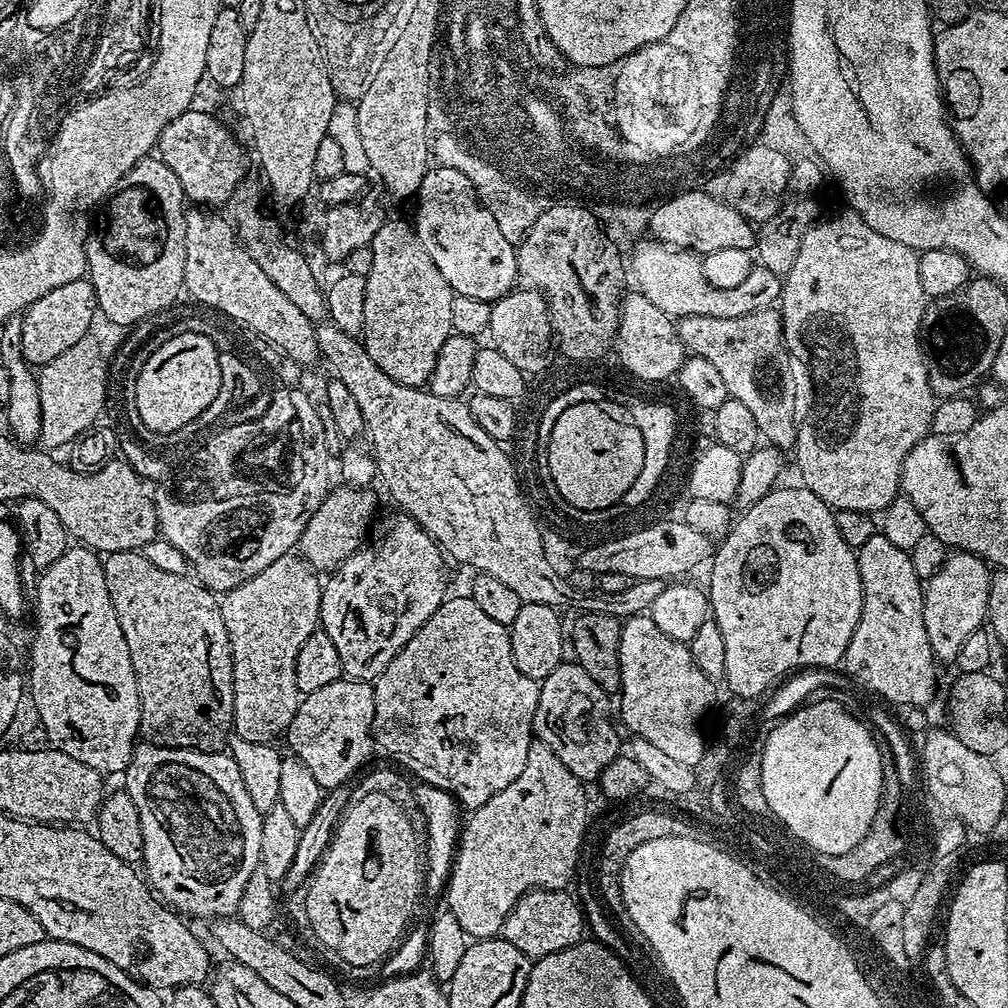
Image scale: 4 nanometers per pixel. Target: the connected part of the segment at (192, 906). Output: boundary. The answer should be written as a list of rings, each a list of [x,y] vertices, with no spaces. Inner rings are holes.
[[[148,742],[137,747],[132,753],[132,761],[124,769],[122,779],[124,779],[123,787],[130,794],[130,798],[134,798],[134,806],[138,806],[138,818],[142,818],[142,838],[144,839],[142,872],[153,893],[169,908],[185,917],[231,917],[236,912],[238,902],[242,902],[242,890],[246,890],[246,882],[250,882],[250,874],[254,874],[261,867],[260,851],[262,850],[263,815],[258,810],[254,810],[254,802],[250,802],[250,794],[246,794],[242,774],[238,774],[238,762],[234,762],[232,755],[224,750],[200,752],[196,748],[163,748],[161,744]]]

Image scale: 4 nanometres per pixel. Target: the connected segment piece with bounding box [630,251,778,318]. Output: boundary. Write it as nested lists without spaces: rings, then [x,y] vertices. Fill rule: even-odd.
[[[687,252],[685,256],[632,256],[630,276],[636,279],[635,287],[658,310],[667,316],[713,316],[714,318],[742,318],[742,314],[754,314],[754,310],[773,307],[778,296],[773,292],[744,292],[743,287],[719,288],[706,282],[706,274],[702,270],[702,259],[695,252]]]

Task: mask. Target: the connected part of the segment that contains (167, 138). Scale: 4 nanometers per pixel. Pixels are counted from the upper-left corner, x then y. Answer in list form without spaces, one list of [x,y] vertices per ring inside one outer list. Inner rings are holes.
[[[189,110],[178,114],[162,130],[158,141],[158,156],[170,170],[174,170],[178,182],[182,182],[185,197],[196,206],[220,206],[236,192],[244,180],[248,164],[244,161],[244,148],[236,136],[216,116],[208,112]]]

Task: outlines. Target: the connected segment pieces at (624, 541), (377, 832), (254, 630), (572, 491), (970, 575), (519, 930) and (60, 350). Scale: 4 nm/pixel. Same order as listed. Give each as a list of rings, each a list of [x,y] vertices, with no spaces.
[[[683,518],[676,520],[660,520],[649,528],[640,528],[637,532],[625,531],[616,534],[613,540],[600,540],[599,548],[583,555],[579,567],[595,572],[597,577],[602,574],[626,574],[629,581],[644,579],[660,579],[665,582],[675,578],[684,578],[700,563],[711,557],[714,552],[713,537],[702,534],[702,530],[694,530]]]
[[[366,794],[348,804],[327,851],[307,881],[305,896],[307,927],[348,966],[379,965],[400,944],[416,899],[422,896],[422,848],[398,802],[386,794]]]
[[[289,554],[278,558],[278,562],[270,562],[262,574],[254,574],[242,586],[234,586],[229,592],[223,593],[220,600],[220,609],[222,610],[222,622],[226,622],[226,634],[230,638],[230,650],[232,651],[232,685],[234,686],[234,706],[232,707],[232,728],[235,735],[240,736],[246,742],[262,742],[271,744],[279,741],[287,733],[290,722],[300,705],[302,694],[298,690],[298,678],[296,677],[296,663],[298,662],[298,650],[302,650],[302,642],[310,638],[318,630],[320,622],[320,593],[322,591],[322,580],[317,569],[313,568],[303,556],[299,554]]]
[[[599,403],[576,404],[563,410],[549,436],[548,462],[558,494],[571,507],[601,511],[619,505],[642,470],[642,436],[630,424],[615,421]]]
[[[952,550],[947,554],[949,556],[941,562],[940,569],[929,580],[927,577],[926,583],[923,585],[924,609],[922,610],[922,618],[926,622],[926,638],[930,638],[932,652],[937,661],[940,662],[944,662],[944,660],[955,661],[958,650],[962,650],[962,642],[966,642],[966,638],[970,638],[970,634],[974,634],[974,630],[978,630],[985,623],[988,615],[990,582],[992,581],[989,565],[979,556],[959,550]]]
[[[534,888],[531,892],[522,894],[514,910],[510,910],[502,929],[503,940],[510,942],[510,946],[518,946],[518,950],[522,950],[522,954],[526,954],[533,962],[542,959],[546,954],[554,954],[558,950],[566,950],[570,946],[579,944],[585,936],[586,921],[579,899],[571,891],[559,888]]]
[[[81,278],[74,282],[66,282],[66,286],[58,286],[50,290],[38,302],[34,302],[23,313],[22,354],[29,365],[43,366],[49,364],[58,354],[66,354],[70,346],[74,346],[92,329],[92,312],[94,316],[94,293],[92,282]]]

